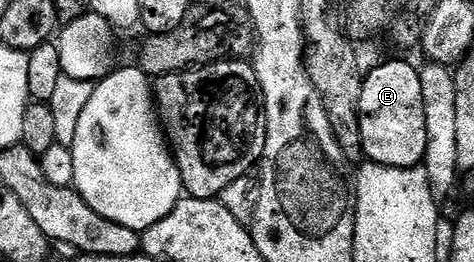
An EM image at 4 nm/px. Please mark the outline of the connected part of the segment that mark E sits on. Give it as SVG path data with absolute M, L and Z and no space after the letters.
M390 60L365 73L358 103L360 138L365 159L386 168L416 168L426 159L428 126L424 122L424 90L420 90L420 71L406 60Z

